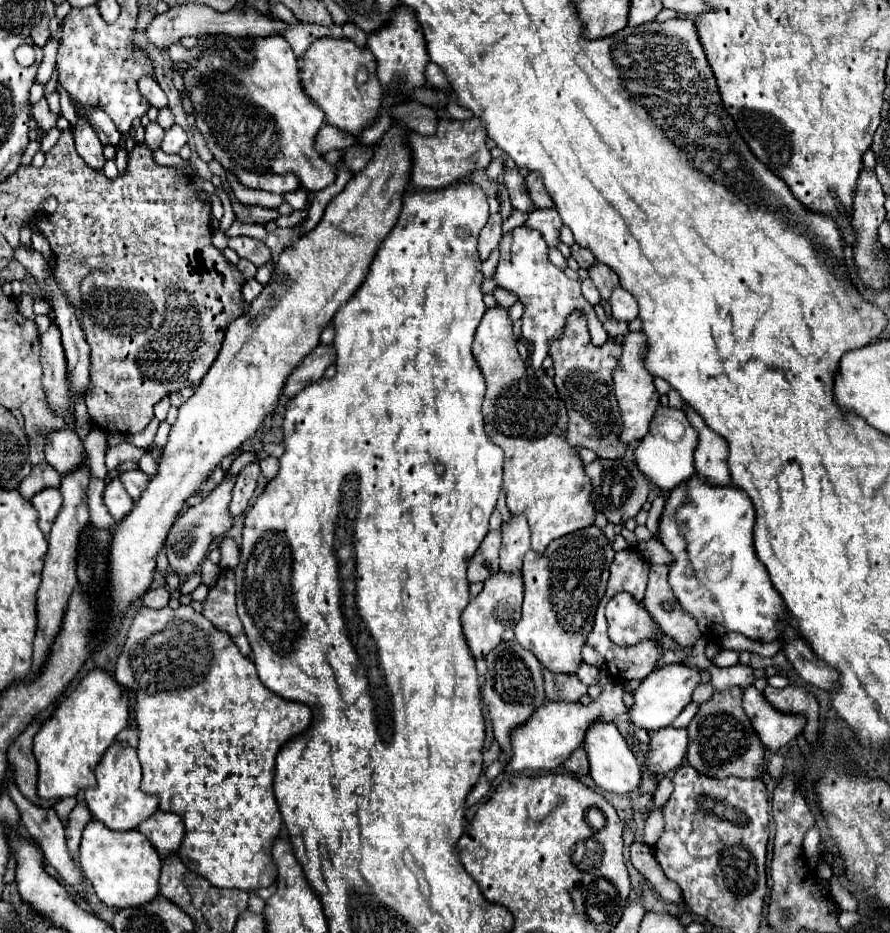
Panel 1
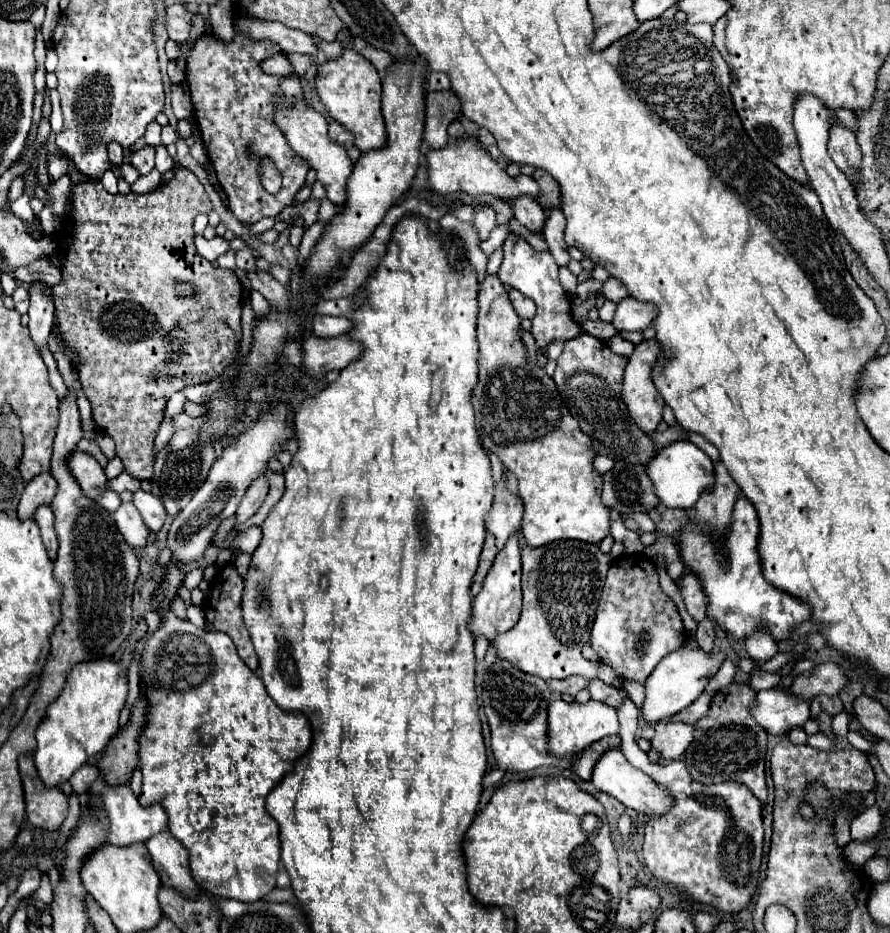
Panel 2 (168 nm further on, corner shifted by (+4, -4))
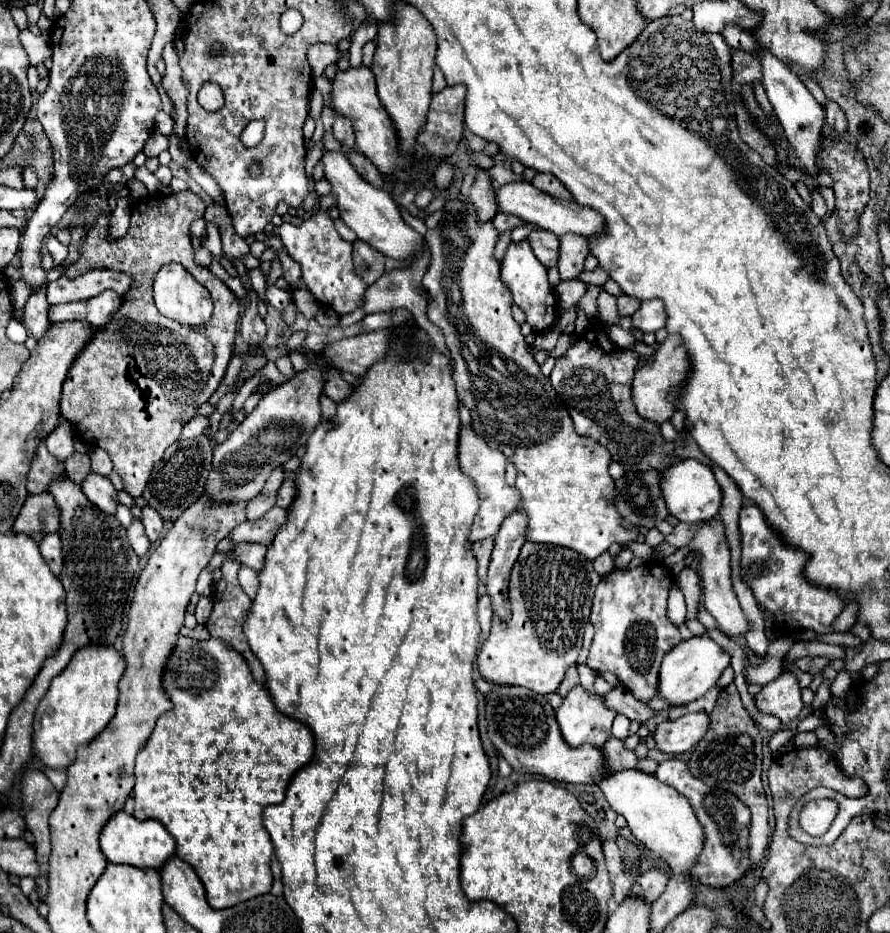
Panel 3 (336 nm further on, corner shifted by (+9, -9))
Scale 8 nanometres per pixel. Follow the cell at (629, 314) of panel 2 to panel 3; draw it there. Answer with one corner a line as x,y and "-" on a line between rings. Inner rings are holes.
661,299
643,301
639,311
635,311
635,315
633,315
633,323
643,333
647,333
647,331
659,331
661,327
665,327
665,323
667,323
667,311
665,311
663,301

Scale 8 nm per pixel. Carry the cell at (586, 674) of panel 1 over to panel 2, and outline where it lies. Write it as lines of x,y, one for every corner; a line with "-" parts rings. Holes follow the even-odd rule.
600,678
590,680
586,688
588,688
588,692
590,692
590,696
592,696
594,700
600,700
600,702
610,704
610,706
614,706
614,708
616,708
616,706
620,704
620,700
622,700
622,692
620,692
616,686
610,686
610,684
602,682

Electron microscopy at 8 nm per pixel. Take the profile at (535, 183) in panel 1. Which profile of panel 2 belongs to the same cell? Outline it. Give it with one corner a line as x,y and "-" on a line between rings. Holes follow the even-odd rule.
536,170
532,174
532,178
538,182
538,198
536,202
542,206
542,210
554,210
560,206
560,194
558,194
558,184
554,182
554,178
550,178
550,174
546,174
544,170

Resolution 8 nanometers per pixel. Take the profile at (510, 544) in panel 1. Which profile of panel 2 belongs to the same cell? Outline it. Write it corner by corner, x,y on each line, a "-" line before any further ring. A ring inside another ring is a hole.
502,484
496,486
492,510
486,514
486,530
496,536
496,548
502,550
512,534
520,534
522,500
510,494

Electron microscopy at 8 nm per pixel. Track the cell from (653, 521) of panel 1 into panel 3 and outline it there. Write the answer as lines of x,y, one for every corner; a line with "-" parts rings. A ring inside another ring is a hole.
673,585
673,587
671,587
671,593
669,593
667,619
669,619
673,625
681,625
681,623
685,623
685,613
687,613
685,597
683,597
683,593
679,591
679,587

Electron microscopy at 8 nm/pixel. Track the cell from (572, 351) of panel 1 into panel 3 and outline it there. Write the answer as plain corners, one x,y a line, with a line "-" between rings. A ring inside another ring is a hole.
605,291
597,297
597,319
589,329
587,339
577,339
551,373
551,385
565,403
575,431
583,437
591,437
609,449
613,461
621,463
627,471
649,471
667,469
675,461
675,443
661,437
659,423
639,417
633,397
631,383
639,367
639,355
629,349
617,347
609,335
607,327
619,323
617,299

